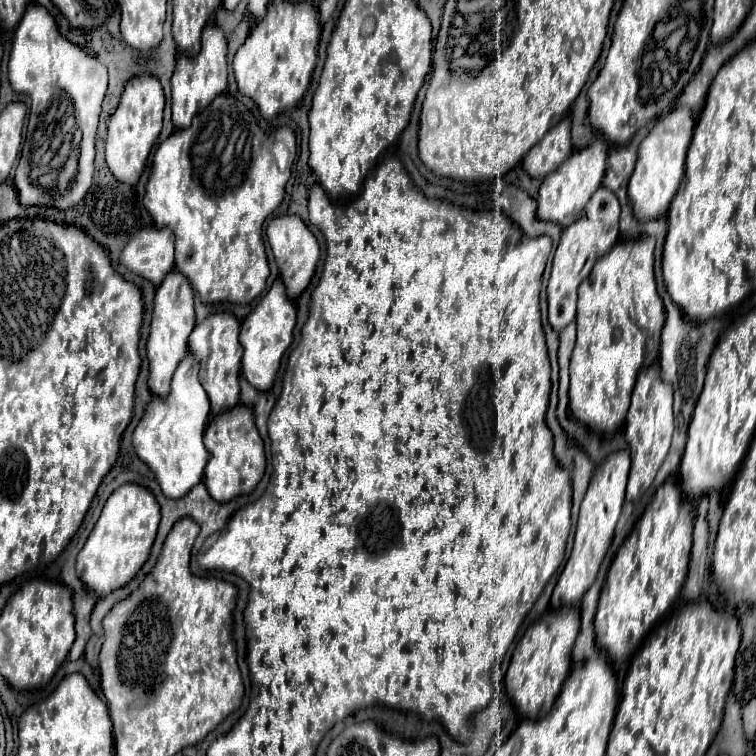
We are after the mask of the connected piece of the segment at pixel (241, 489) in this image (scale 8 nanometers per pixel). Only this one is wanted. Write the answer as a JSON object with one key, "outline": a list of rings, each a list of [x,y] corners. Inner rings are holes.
{"outline":[[[235,405],[221,415],[215,415],[205,429],[205,447],[211,453],[211,459],[205,469],[205,485],[215,497],[215,501],[225,503],[237,495],[249,493],[261,481],[265,473],[265,451],[263,439],[255,425],[253,409],[247,405]]]}

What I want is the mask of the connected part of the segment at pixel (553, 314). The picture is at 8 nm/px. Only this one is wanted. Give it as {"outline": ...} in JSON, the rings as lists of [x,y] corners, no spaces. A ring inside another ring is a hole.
{"outline":[[[599,187],[595,195],[591,197],[583,217],[573,223],[571,227],[565,227],[561,233],[561,243],[553,255],[553,269],[547,285],[547,303],[549,303],[549,323],[559,333],[563,327],[567,327],[575,319],[575,303],[577,303],[577,287],[587,279],[591,267],[599,257],[603,257],[617,241],[619,235],[619,201],[617,197],[607,191],[605,187]]]}

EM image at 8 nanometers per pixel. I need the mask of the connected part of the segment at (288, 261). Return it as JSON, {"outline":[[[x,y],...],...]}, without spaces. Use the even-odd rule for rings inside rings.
{"outline":[[[281,215],[281,217],[275,217],[269,221],[267,241],[275,255],[281,279],[287,287],[287,295],[291,299],[297,299],[301,295],[301,291],[309,285],[309,281],[315,273],[317,261],[319,261],[319,243],[317,243],[315,235],[305,227],[305,223],[301,221],[299,215]]]}

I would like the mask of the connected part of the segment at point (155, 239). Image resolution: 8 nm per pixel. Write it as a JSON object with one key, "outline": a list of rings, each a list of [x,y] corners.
{"outline":[[[145,227],[121,251],[121,265],[159,285],[173,269],[173,231]]]}

